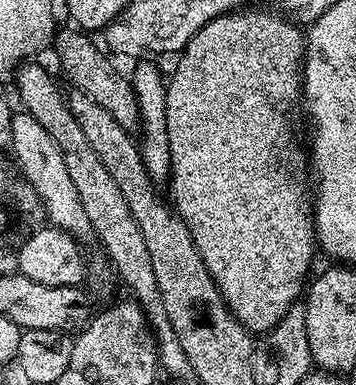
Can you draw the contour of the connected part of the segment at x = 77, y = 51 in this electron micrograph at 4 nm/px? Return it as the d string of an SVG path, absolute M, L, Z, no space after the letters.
M75 27L70 28L60 28L53 37L53 50L55 49L56 55L59 56L59 65L63 68L64 75L75 84L74 88L78 92L84 93L86 97L93 99L93 103L109 111L121 127L128 131L134 130L139 124L139 108L135 102L135 92L131 89L130 80L115 70L114 63L110 61L112 58L102 48L99 50L87 38L90 36L86 32Z

